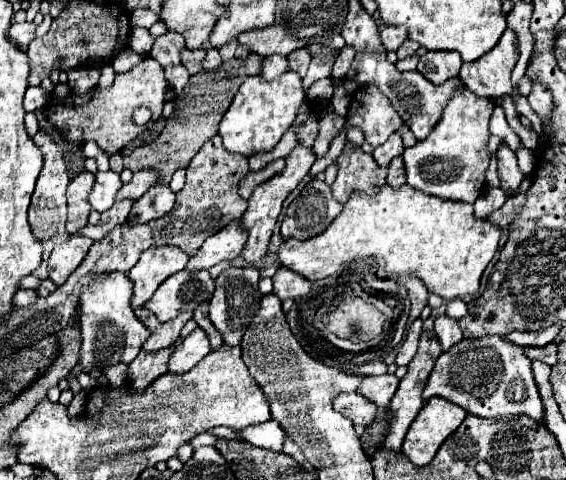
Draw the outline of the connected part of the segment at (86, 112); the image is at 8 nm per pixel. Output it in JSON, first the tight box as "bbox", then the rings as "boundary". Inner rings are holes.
{"bbox":[49,57,165,155],"boundary":[[[147,57],[143,63],[139,63],[137,67],[133,67],[127,73],[115,75],[115,81],[111,87],[107,89],[91,89],[83,95],[75,95],[75,93],[67,93],[67,97],[49,97],[49,123],[63,133],[63,137],[69,143],[85,143],[85,141],[97,141],[99,149],[105,151],[107,155],[115,155],[119,153],[129,141],[133,141],[139,133],[147,131],[151,127],[151,123],[155,123],[161,117],[163,105],[165,105],[165,75],[161,65],[157,65],[157,61],[153,61],[151,57]],[[135,107],[149,107],[153,111],[153,119],[149,125],[135,125],[131,121],[131,113]]]}

